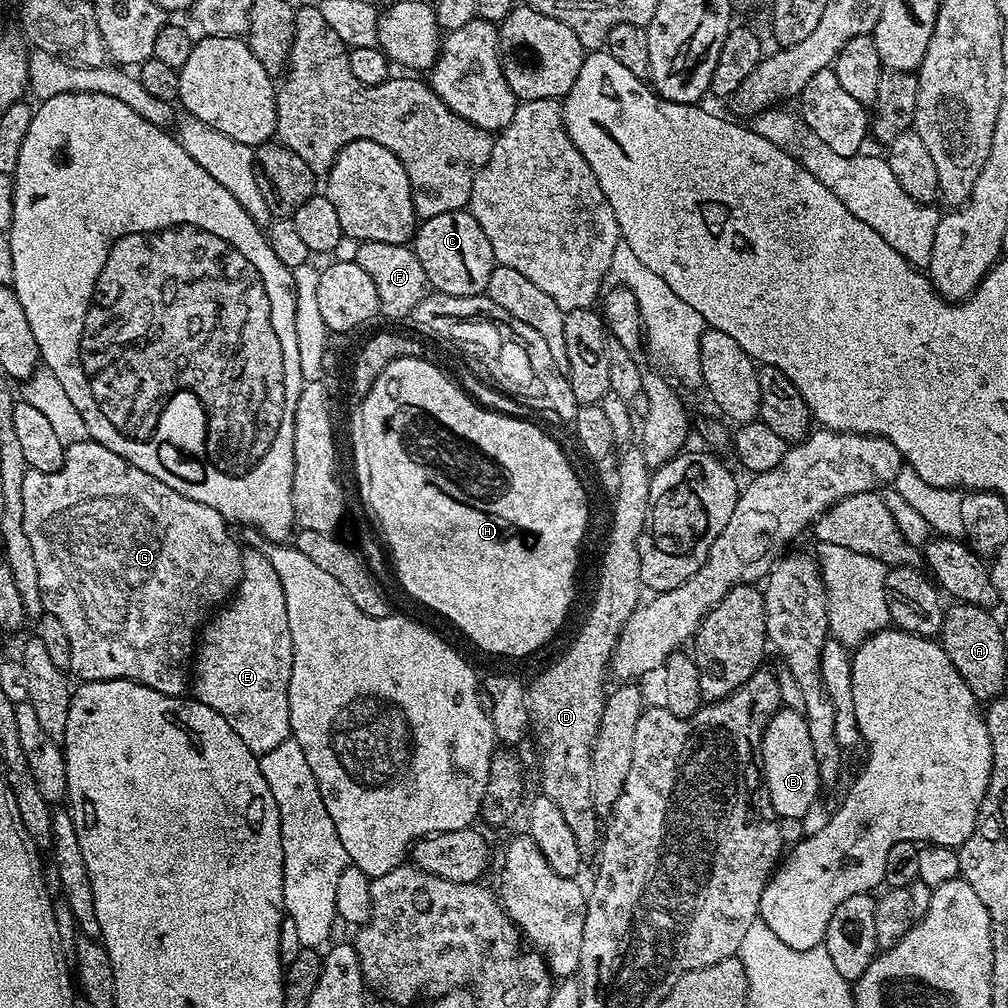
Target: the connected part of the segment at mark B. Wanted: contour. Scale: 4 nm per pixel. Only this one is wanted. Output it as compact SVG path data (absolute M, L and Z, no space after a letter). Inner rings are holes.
M781 707L769 718L760 743L760 763L768 797L777 817L802 819L812 802L819 799L818 790L822 788L818 762L814 758L814 745L810 743L810 730L806 730L803 712Z

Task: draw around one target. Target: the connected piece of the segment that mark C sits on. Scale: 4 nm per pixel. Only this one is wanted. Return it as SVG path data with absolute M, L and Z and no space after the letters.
M445 210L442 214L423 221L416 229L414 251L418 262L422 262L422 270L426 270L429 285L435 291L445 292L451 296L478 296L487 293L490 274L496 264L496 259L486 234L482 234L482 226L478 226L471 211Z

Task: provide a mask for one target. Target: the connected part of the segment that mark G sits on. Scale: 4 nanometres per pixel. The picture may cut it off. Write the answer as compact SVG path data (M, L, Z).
M89 438L65 447L64 461L58 470L28 471L26 479L22 481L22 522L26 526L26 538L30 538L30 550L34 550L34 562L38 562L38 590L42 594L44 612L58 618L66 630L66 638L70 638L71 671L77 672L81 676L79 679L84 682L129 680L150 686L150 690L158 690L167 696L184 696L190 684L190 665L194 660L198 629L205 623L209 613L219 609L231 597L242 578L242 548L236 545L235 538L228 533L230 525L222 518L222 514L202 502L194 502L178 494L178 490L170 490L166 482L150 478L146 470L138 470L138 466L126 462L126 458L114 454L114 450L106 450L106 446Z

